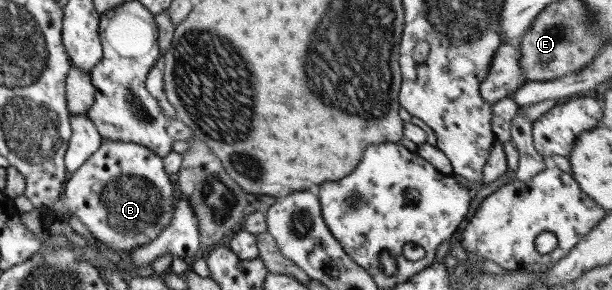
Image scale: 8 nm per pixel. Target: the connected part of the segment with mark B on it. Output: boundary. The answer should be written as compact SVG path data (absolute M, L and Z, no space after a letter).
M101 140L98 149L87 161L68 175L63 191L55 204L52 207L41 208L46 224L44 230L48 233L48 226L53 219L66 221L68 216L65 211L71 211L72 215L76 215L78 221L86 227L91 237L96 238L102 245L106 245L106 249L112 249L112 251L134 249L152 241L168 225L173 214L176 192L173 176L164 171L161 157L158 157L151 149L133 143Z

